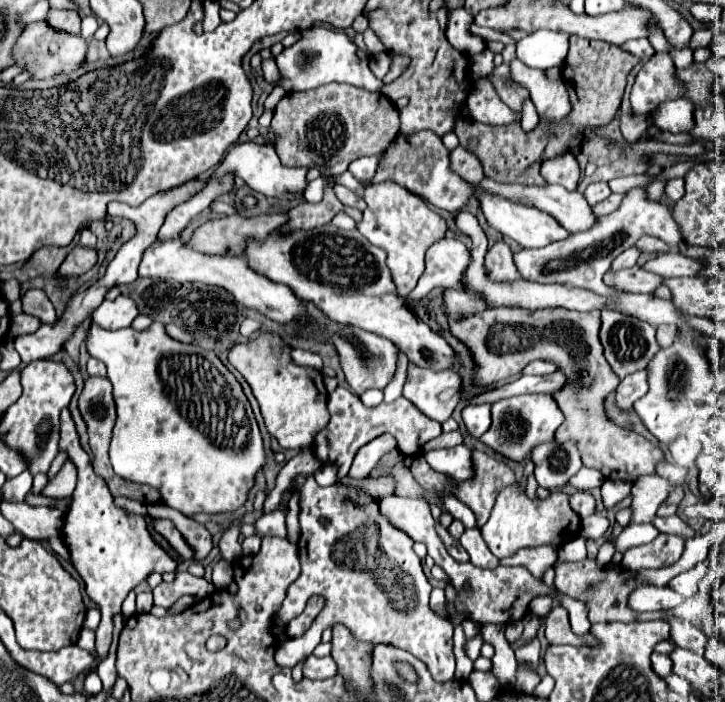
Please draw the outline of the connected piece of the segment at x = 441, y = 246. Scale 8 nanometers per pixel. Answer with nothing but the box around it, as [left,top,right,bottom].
[407,237,469,301]

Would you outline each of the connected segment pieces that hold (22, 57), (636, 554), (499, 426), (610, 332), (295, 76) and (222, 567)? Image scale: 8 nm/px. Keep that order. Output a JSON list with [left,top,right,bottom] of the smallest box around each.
[[15,23,87,79],[623,535,683,569],[481,395,563,461],[601,311,659,379],[277,27,383,91],[212,559,233,587]]

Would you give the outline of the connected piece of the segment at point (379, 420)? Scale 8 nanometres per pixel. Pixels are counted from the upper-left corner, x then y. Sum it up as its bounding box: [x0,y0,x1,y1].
[315,387,441,479]

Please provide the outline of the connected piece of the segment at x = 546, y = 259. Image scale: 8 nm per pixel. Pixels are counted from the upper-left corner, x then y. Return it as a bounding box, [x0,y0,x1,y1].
[513,189,681,295]

